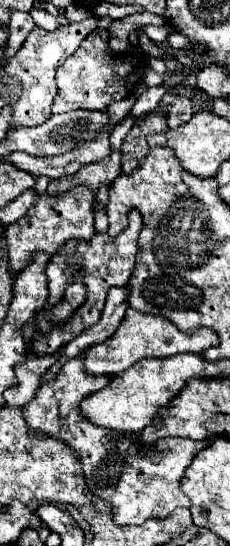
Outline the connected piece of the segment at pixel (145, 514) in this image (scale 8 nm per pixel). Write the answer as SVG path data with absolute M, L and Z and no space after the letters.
M81 356L75 360L69 360L63 364L61 372L57 374L55 380L41 384L35 398L23 406L23 416L27 422L27 430L33 434L41 434L41 436L49 436L49 438L57 438L61 442L65 442L77 456L79 464L83 466L83 474L85 474L85 482L89 484L89 490L99 496L101 500L111 504L111 520L117 526L129 526L129 524L143 524L145 520L151 518L167 518L175 508L189 508L189 498L185 498L185 494L181 494L179 488L179 480L183 478L185 468L189 466L189 462L193 460L193 456L205 448L209 442L201 440L189 440L189 438L163 438L161 442L157 442L155 450L145 454L143 458L139 458L137 452L137 438L135 436L119 436L113 430L107 428L99 428L91 422L87 422L81 414L79 414L79 402L89 394L89 392L97 392L101 388L105 388L109 382L109 378L89 378L89 374L85 374L81 370Z

